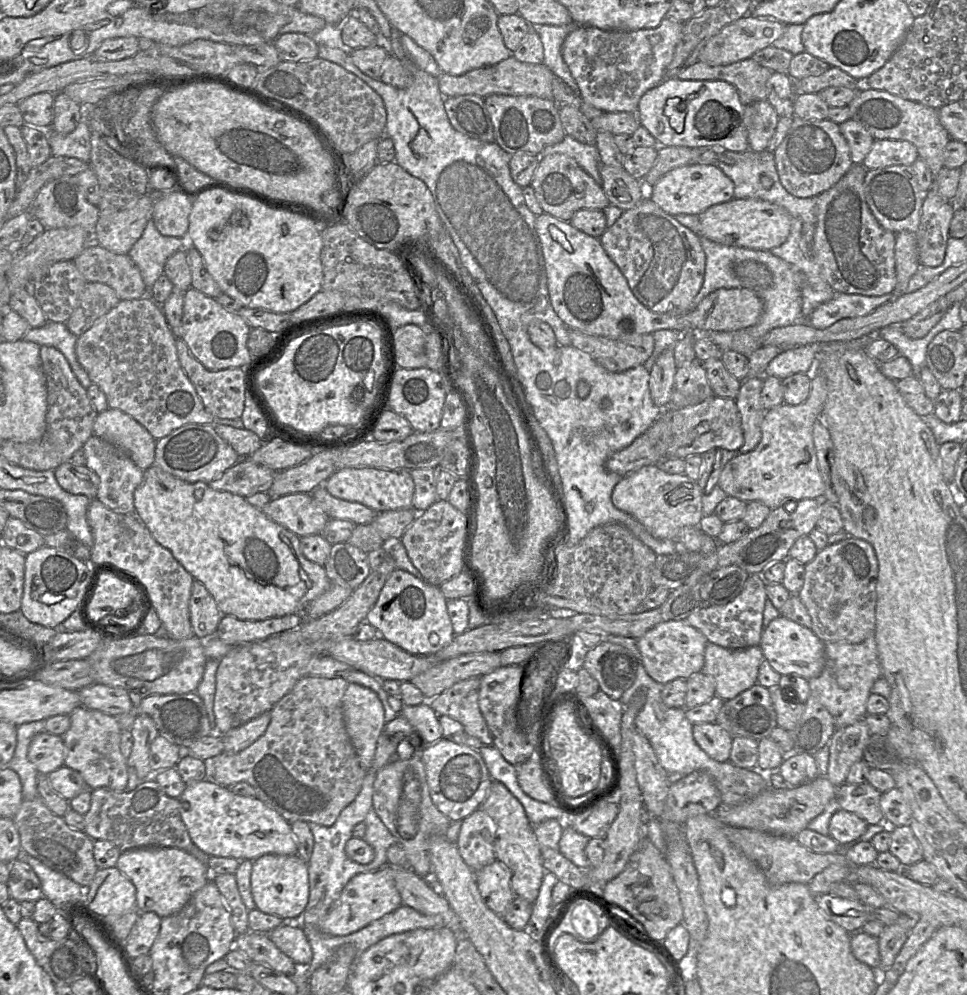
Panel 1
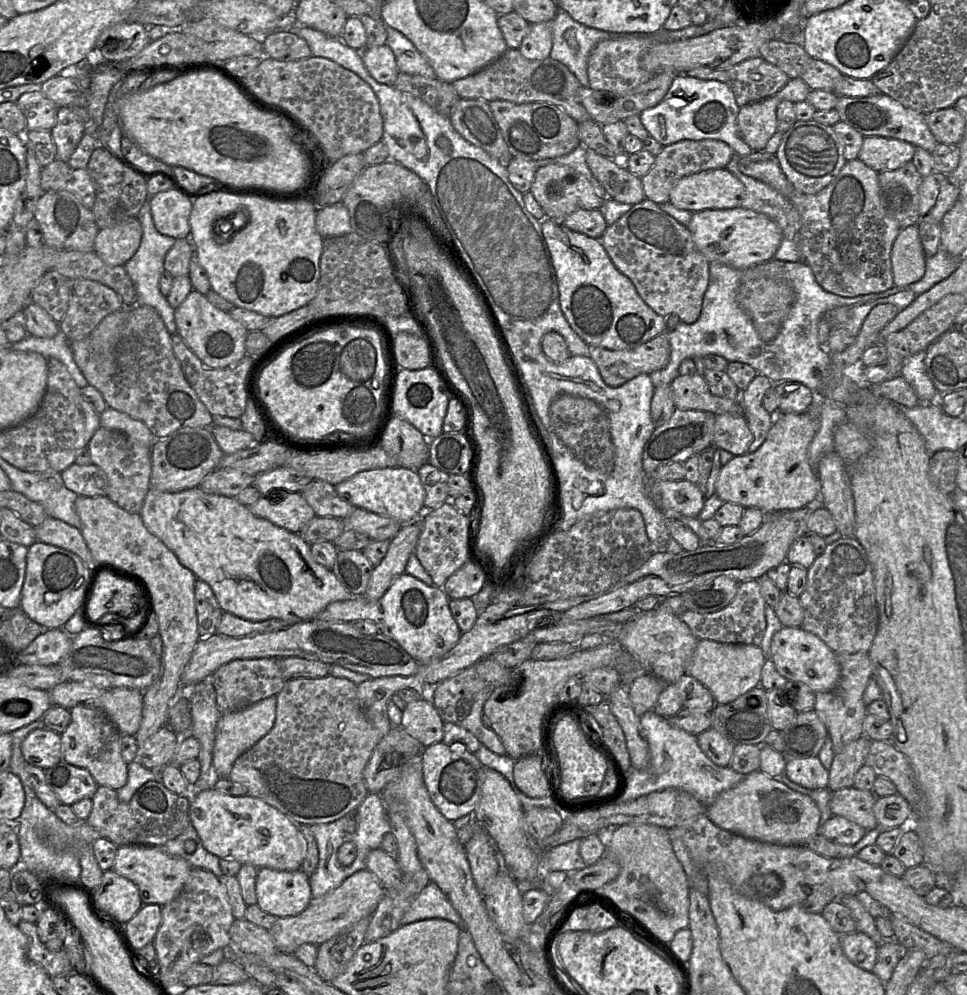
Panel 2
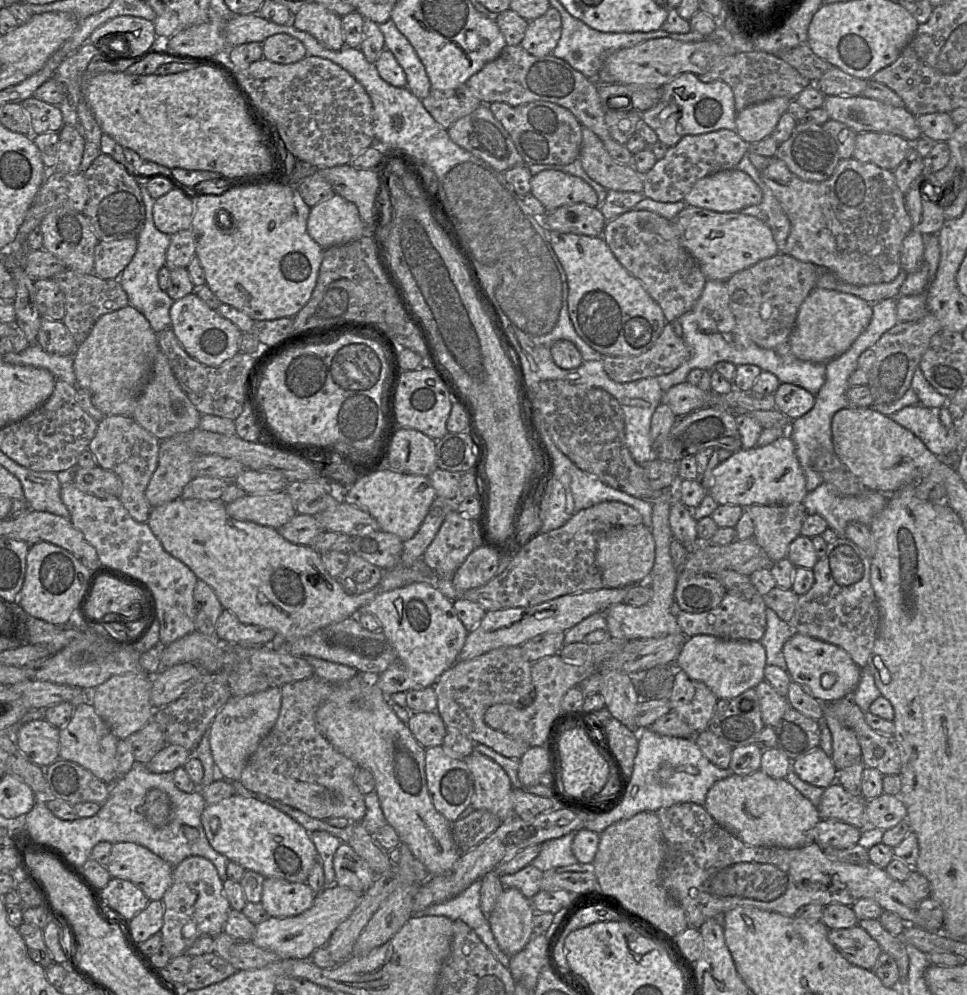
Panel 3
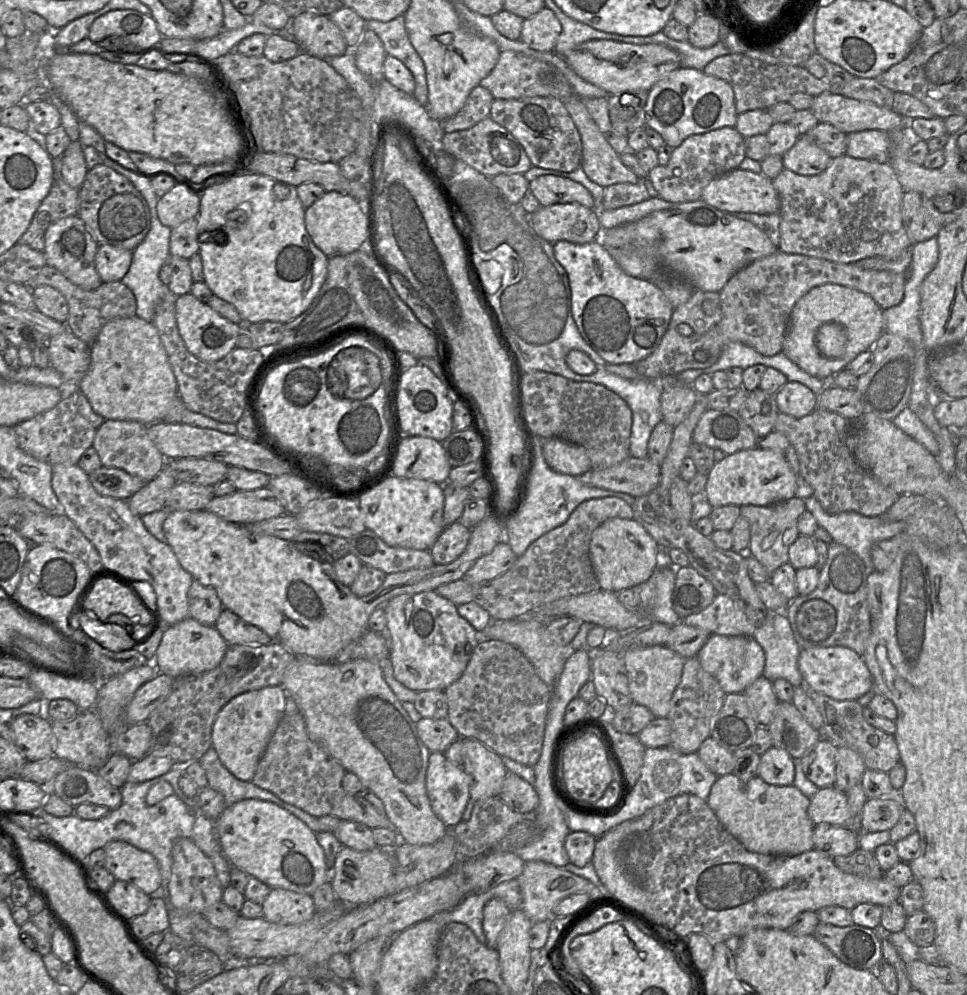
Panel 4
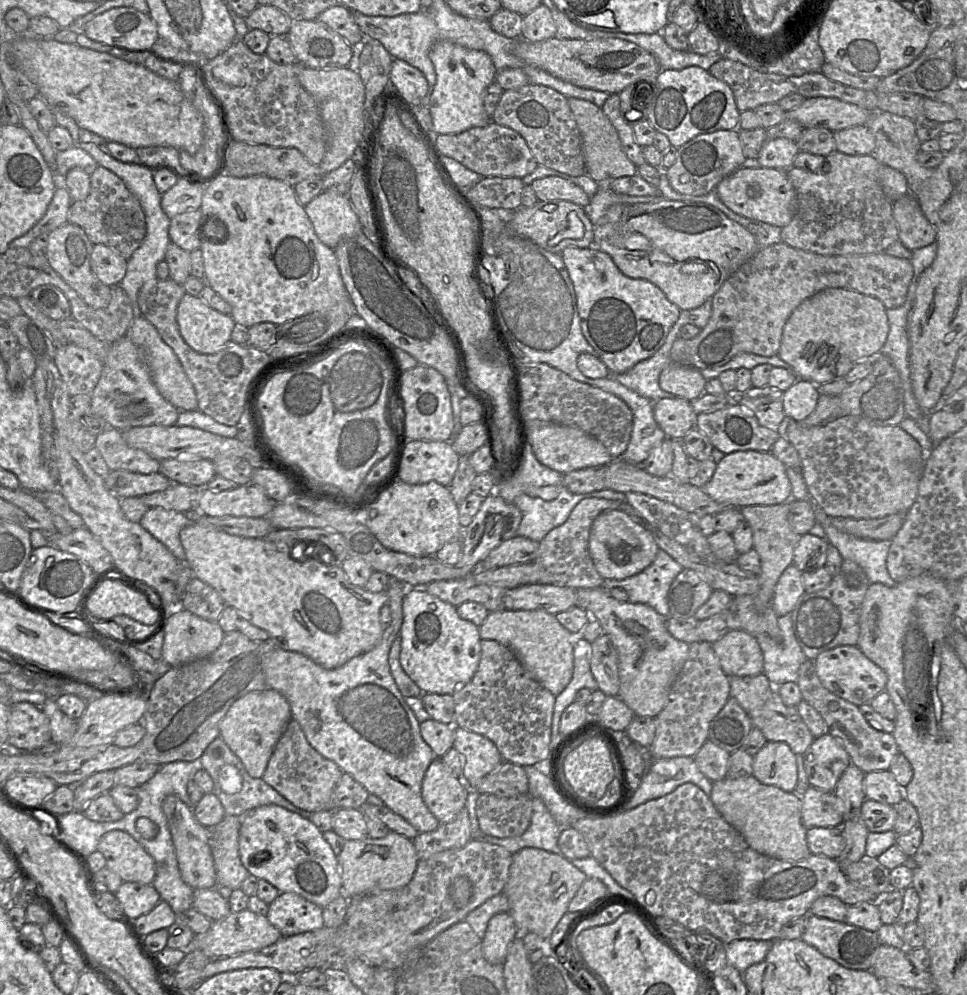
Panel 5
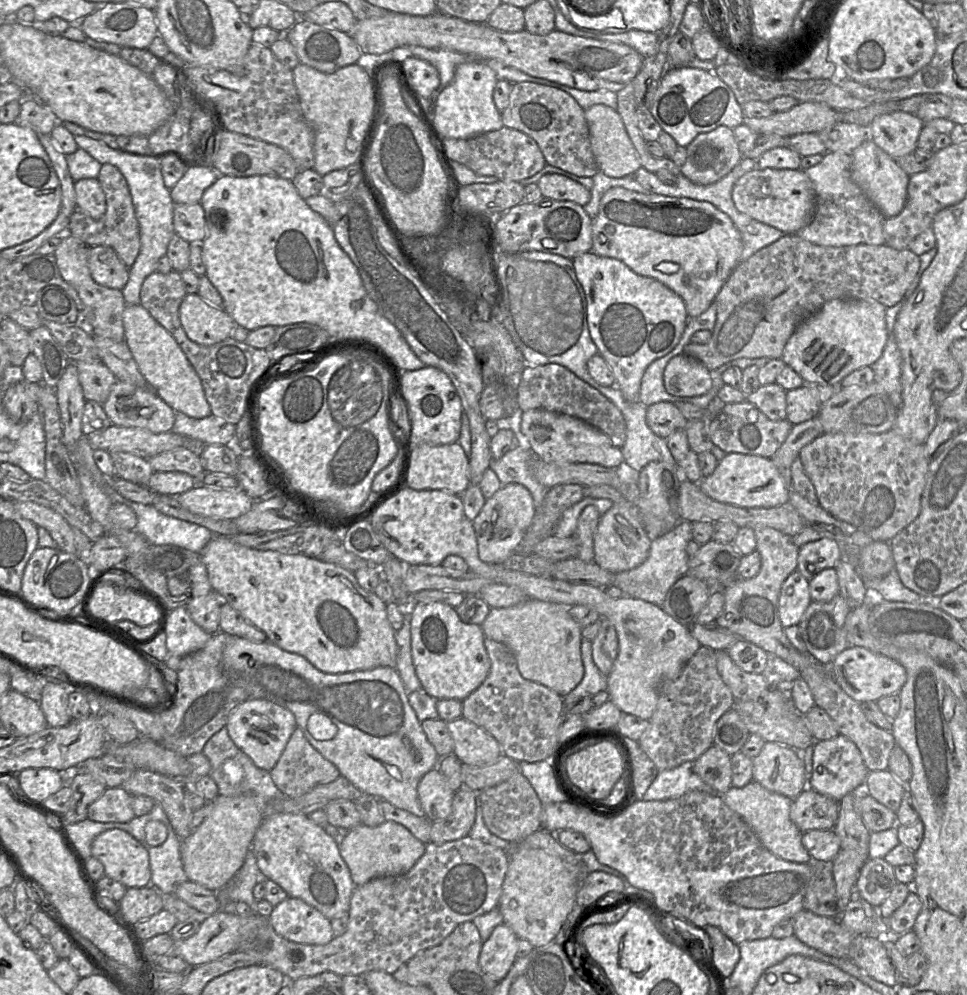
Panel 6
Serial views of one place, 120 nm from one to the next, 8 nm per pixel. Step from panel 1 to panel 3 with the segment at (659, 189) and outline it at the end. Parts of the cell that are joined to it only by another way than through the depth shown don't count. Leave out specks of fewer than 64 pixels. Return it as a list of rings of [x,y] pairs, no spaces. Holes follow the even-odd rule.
[[[731,169],[706,176],[697,181],[684,198],[687,205],[715,212],[739,212],[757,205],[762,191],[746,173]]]

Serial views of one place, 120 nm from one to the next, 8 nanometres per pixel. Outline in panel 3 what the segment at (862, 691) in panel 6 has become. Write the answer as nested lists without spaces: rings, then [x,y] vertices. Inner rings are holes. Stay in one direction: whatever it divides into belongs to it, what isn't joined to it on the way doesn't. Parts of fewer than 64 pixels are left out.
[[[795,632],[783,645],[787,672],[793,682],[804,687],[822,703],[851,697],[861,677],[861,668],[841,647]]]

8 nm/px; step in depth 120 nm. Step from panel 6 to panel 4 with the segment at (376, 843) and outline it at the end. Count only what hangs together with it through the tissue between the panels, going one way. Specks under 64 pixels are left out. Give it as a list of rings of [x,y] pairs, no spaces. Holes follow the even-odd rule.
[[[342,846],[334,868],[328,869],[328,881],[331,883],[337,899],[349,906],[371,903],[387,896],[387,887],[391,884],[393,847],[376,847],[368,851],[356,851]]]

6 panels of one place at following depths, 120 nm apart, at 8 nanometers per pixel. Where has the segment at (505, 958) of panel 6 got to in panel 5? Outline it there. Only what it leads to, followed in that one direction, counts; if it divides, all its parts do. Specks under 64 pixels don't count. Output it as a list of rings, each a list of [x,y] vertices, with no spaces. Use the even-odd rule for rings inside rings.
[[[509,912],[493,915],[481,943],[483,957],[491,964],[503,964],[510,944],[518,935],[520,932]]]

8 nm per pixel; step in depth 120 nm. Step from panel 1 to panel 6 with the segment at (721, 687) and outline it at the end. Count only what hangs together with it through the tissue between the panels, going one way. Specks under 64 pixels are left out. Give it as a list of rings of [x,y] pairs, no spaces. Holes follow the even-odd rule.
[[[740,639],[730,646],[727,653],[736,665],[746,672],[766,674],[769,670],[767,652],[744,639]]]

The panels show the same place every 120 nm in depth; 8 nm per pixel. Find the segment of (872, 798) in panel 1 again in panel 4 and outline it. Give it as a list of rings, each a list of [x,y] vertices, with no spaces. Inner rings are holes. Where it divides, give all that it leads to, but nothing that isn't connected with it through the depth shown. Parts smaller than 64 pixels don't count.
[[[835,786],[818,789],[810,798],[808,815],[814,824],[849,826],[850,807],[847,794]]]

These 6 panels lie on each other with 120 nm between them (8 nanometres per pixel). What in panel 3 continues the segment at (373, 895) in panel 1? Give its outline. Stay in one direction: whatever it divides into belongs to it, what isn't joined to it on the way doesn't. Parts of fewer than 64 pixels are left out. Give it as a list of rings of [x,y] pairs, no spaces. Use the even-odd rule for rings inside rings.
[[[328,885],[303,913],[291,917],[270,917],[257,924],[251,941],[255,946],[272,951],[281,958],[310,958],[317,948],[326,946],[334,930],[357,906],[361,894],[345,886]]]

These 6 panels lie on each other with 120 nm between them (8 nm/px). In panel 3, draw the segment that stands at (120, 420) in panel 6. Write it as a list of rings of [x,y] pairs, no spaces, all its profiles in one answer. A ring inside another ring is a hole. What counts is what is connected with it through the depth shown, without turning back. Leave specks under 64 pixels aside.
[[[131,304],[102,315],[94,324],[88,337],[78,344],[74,354],[73,369],[77,379],[77,388],[89,392],[92,403],[105,415],[131,416],[136,399],[146,383],[153,356],[158,351],[158,336],[146,317]]]

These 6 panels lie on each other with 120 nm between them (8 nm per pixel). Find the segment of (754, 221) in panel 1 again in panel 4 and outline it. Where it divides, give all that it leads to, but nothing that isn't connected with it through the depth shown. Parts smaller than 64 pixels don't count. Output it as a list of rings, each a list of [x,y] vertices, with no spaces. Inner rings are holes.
[[[703,200],[674,203],[672,208],[655,211],[641,219],[642,223],[651,223],[660,232],[659,256],[663,263],[687,278],[695,290],[720,292],[736,272],[758,259],[773,254],[779,248],[751,222],[722,212]]]

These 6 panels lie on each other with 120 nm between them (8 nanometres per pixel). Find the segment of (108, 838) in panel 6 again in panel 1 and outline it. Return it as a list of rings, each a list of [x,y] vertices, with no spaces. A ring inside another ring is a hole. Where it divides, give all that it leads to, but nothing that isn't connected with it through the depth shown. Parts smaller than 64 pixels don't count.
[[[136,848],[121,852],[116,868],[136,888],[138,912],[154,912],[161,918],[179,912],[195,892],[212,880],[208,864],[179,848]]]

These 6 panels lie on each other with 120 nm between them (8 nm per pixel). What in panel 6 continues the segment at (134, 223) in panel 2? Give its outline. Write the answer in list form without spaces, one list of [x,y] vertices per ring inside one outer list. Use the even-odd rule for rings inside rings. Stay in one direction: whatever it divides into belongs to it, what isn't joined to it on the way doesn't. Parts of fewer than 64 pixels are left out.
[[[108,246],[89,247],[87,267],[95,282],[108,288],[122,290],[129,278],[129,268]]]

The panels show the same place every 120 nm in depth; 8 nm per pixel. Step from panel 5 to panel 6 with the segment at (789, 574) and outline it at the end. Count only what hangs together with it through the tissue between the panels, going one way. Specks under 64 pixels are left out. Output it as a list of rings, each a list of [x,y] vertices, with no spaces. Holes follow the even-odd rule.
[[[797,570],[792,572],[780,590],[778,613],[781,625],[784,628],[798,625],[811,602],[809,581]]]

